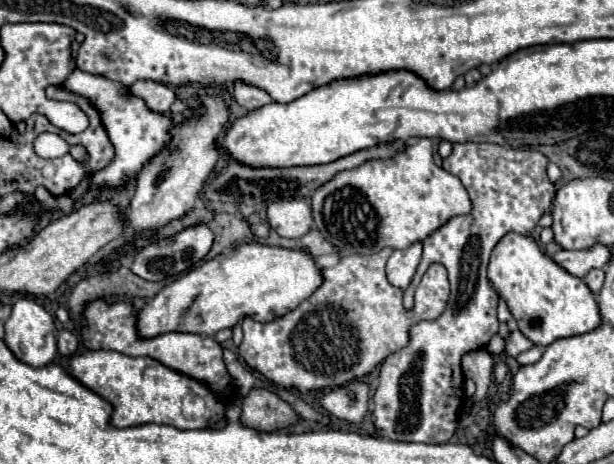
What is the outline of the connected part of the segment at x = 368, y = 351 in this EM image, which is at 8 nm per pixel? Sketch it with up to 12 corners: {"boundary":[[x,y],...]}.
{"boundary":[[392,249],[346,255],[280,321],[242,321],[240,357],[308,393],[368,375],[438,319],[444,265],[416,305]]}

